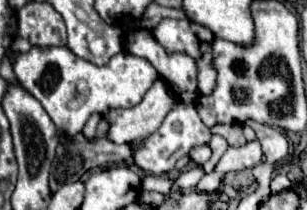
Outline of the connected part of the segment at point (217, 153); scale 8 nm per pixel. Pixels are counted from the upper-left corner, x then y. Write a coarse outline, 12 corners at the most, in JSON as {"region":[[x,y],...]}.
{"region":[[213,135],[209,147],[213,151],[211,161],[203,167],[211,167],[219,161],[219,157],[227,151],[227,141],[221,135]]}

